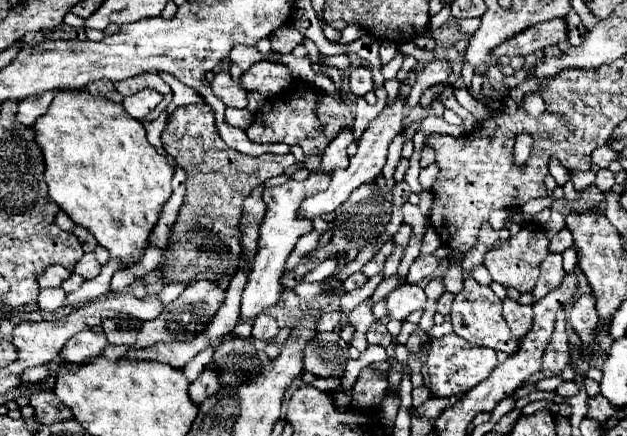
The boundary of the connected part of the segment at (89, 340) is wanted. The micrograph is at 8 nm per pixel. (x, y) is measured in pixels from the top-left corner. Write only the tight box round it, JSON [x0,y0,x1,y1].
[60,330,108,362]

